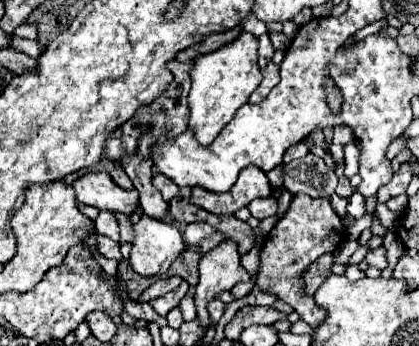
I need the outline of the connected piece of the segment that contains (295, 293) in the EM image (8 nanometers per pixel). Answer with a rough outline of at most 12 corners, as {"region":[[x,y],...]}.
{"region":[[294,195],[260,253],[256,285],[312,329],[326,309],[302,273],[348,239],[330,199]]}

